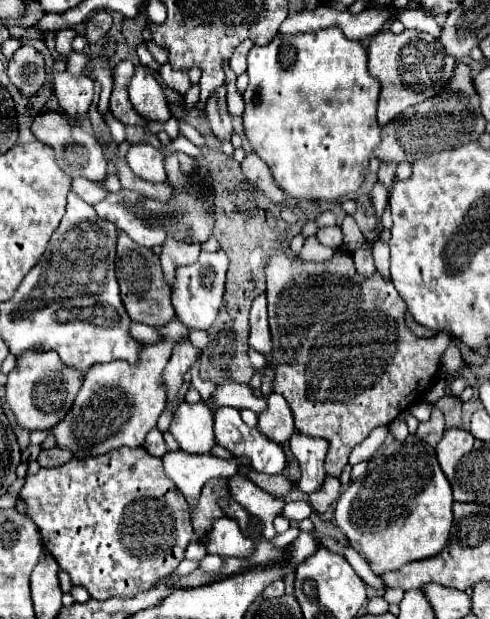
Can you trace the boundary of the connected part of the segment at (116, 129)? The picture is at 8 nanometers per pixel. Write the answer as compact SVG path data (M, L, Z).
M110 115L106 119L105 122L109 126L110 133L111 133L112 137L114 138L115 142L118 145L120 145L122 142L124 142L126 139L124 124L121 123L119 120L117 120L112 115Z

